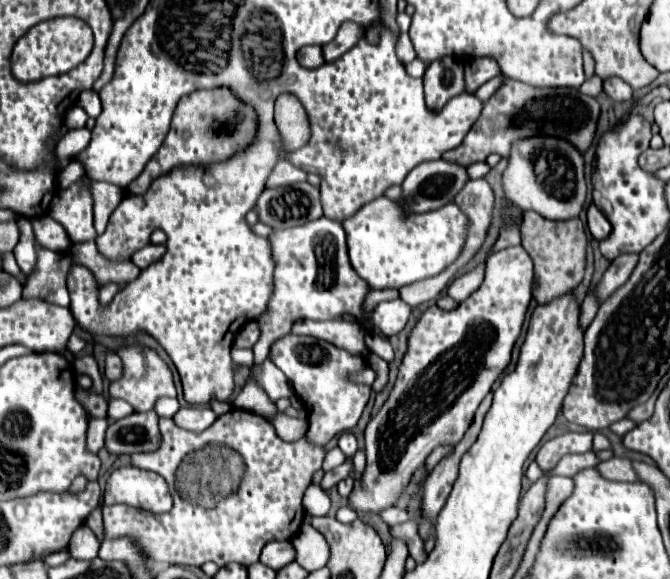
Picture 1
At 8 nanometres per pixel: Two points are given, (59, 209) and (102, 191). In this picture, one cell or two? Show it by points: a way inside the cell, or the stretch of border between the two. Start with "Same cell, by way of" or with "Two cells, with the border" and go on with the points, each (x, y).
Two cells, with the border (90, 182), (90, 190), (92, 191), (94, 203), (93, 223), (97, 235)

